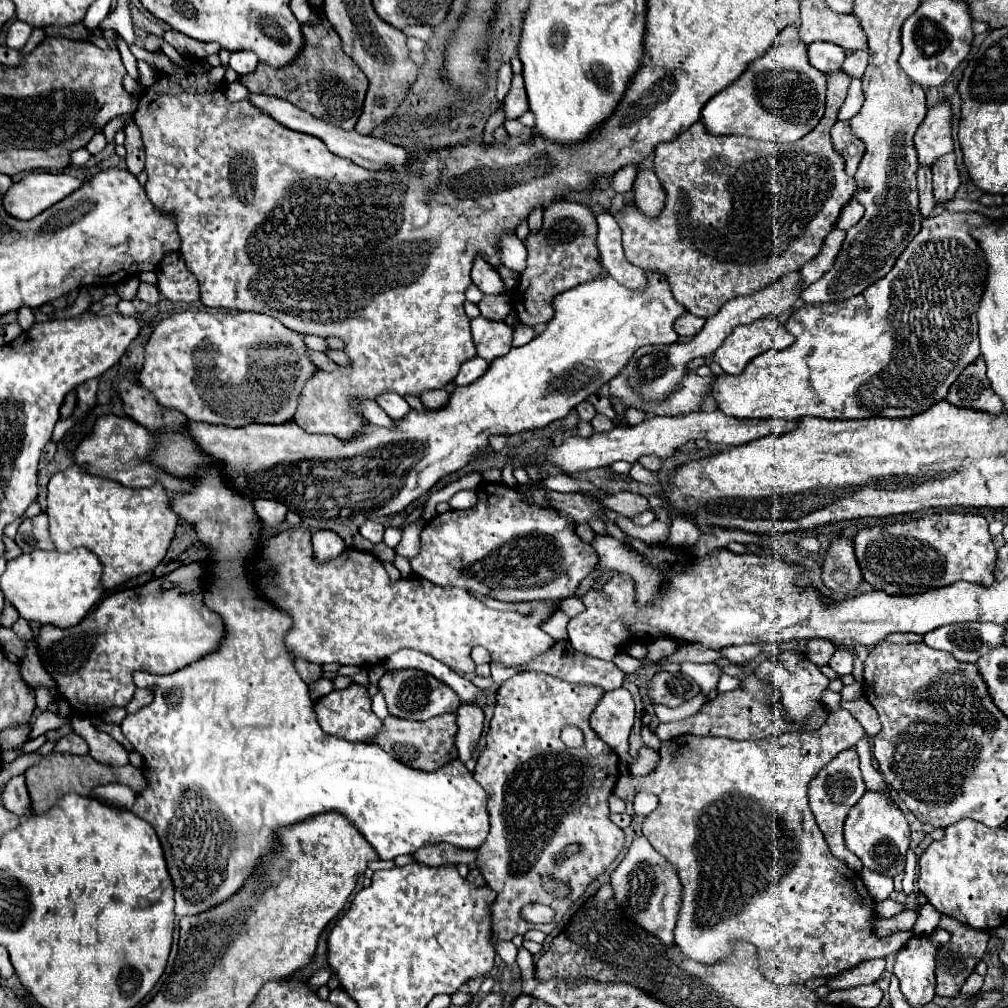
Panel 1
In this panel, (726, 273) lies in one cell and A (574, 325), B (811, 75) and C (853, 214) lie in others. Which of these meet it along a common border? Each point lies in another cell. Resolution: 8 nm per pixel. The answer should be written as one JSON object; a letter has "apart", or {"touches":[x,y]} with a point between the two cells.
{"A":{"touches":[670,286]},"B":{"touches":[769,141]},"C":{"touches":[841,209]}}

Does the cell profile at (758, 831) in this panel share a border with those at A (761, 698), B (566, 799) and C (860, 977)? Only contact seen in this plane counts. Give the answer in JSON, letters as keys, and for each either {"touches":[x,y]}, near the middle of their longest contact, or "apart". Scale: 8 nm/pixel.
{"A":{"touches":[747,739]},"B":{"touches":[615,784]},"C":{"touches":[856,964]}}

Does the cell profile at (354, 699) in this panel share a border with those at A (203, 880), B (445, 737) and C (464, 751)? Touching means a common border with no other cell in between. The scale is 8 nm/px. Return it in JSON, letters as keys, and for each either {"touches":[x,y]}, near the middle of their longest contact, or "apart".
{"A":{"touches":[332,734]},"B":{"touches":[379,731]},"C":"apart"}

